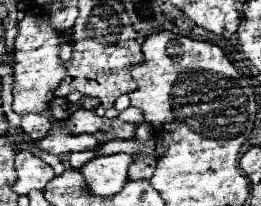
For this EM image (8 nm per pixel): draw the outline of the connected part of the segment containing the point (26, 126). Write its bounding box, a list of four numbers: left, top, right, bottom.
[20,114,52,142]

